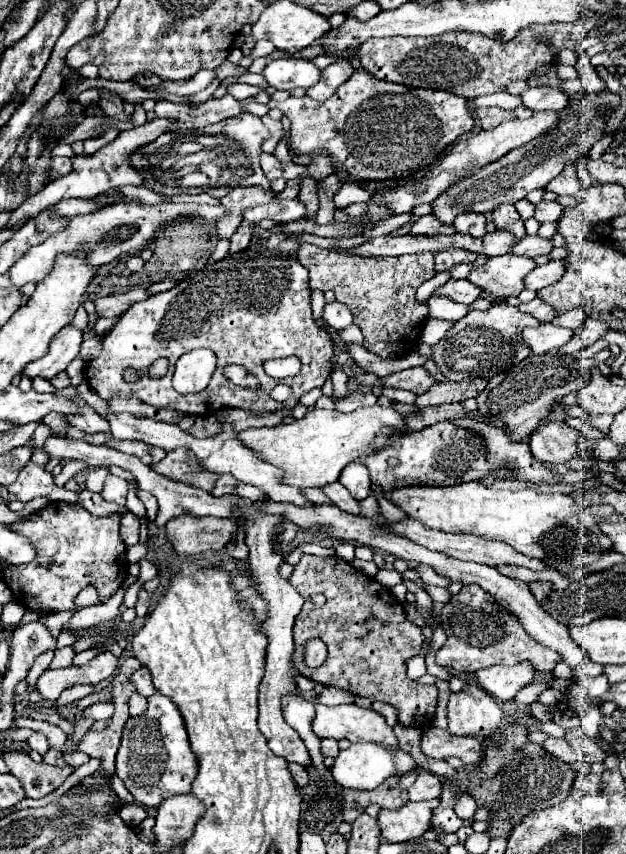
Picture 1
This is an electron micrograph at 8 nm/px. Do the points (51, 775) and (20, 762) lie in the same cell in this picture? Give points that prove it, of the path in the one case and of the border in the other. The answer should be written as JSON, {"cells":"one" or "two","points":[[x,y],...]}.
{"cells":"one","points":[[35,768]]}

